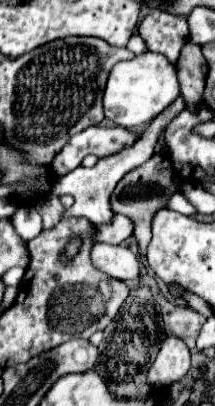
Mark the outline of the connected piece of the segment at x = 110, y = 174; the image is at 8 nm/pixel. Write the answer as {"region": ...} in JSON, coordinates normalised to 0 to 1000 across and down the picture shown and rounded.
{"region":[[[823,241],[786,266],[767,266],[767,276],[749,276],[749,286],[730,286],[684,320],[656,330],[656,345],[637,345],[637,355],[619,355],[619,365],[581,365],[581,374],[553,374],[544,384],[498,384],[488,394],[460,394],[433,414],[395,414],[367,409],[340,424],[274,433],[265,448],[237,458],[247,478],[330,478],[349,488],[349,502],[302,522],[302,532],[395,532],[414,547],[433,552],[470,552],[488,542],[507,542],[507,532],[526,532],[526,522],[507,522],[507,473],[526,473],[535,453],[619,414],[656,409],[674,394],[693,394],[712,384],[712,365],[730,355],[740,325],[777,315],[777,305],[842,276],[860,271],[860,251],[851,241]]]}

